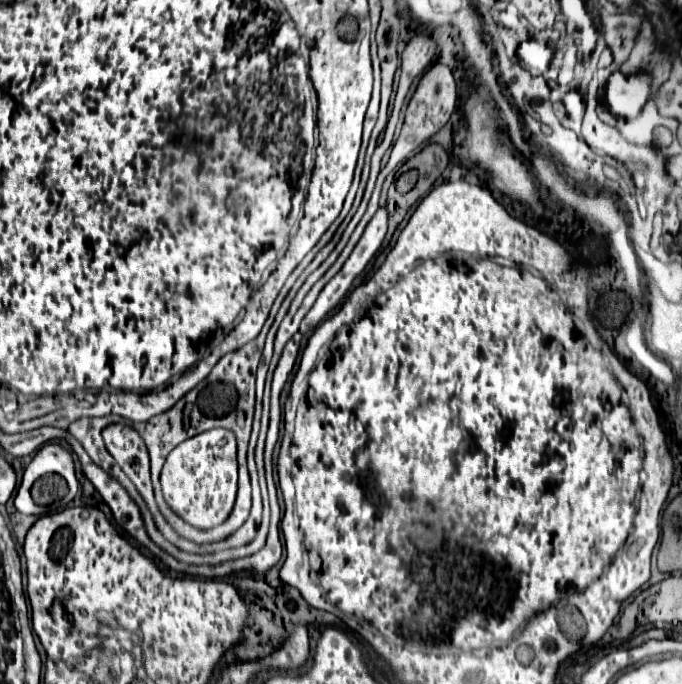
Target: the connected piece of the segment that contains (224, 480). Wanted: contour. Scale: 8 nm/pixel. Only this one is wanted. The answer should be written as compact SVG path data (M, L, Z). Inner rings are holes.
M212 429L180 443L172 449L160 473L162 495L168 507L196 529L212 529L228 519L236 501L236 481L236 437L224 429Z

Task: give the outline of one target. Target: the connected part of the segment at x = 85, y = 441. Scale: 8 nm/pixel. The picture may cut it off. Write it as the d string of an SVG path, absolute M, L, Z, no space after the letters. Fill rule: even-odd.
M108 415L108 417L102 417L102 419L78 419L78 421L74 421L74 423L68 427L68 431L70 431L70 433L80 441L80 445L88 451L92 463L96 463L100 469L108 471L114 479L118 479L120 485L128 491L128 495L132 495L134 503L138 503L138 507L142 509L142 507L144 507L144 501L140 499L140 495L138 495L138 491L134 489L134 485L126 479L126 475L118 469L116 461L108 455L108 451L106 451L106 447L104 447L104 441L102 441L102 437L100 437L100 433L102 433L102 429L104 429L104 423L124 423L124 421L126 421L126 419L114 417L114 415Z

